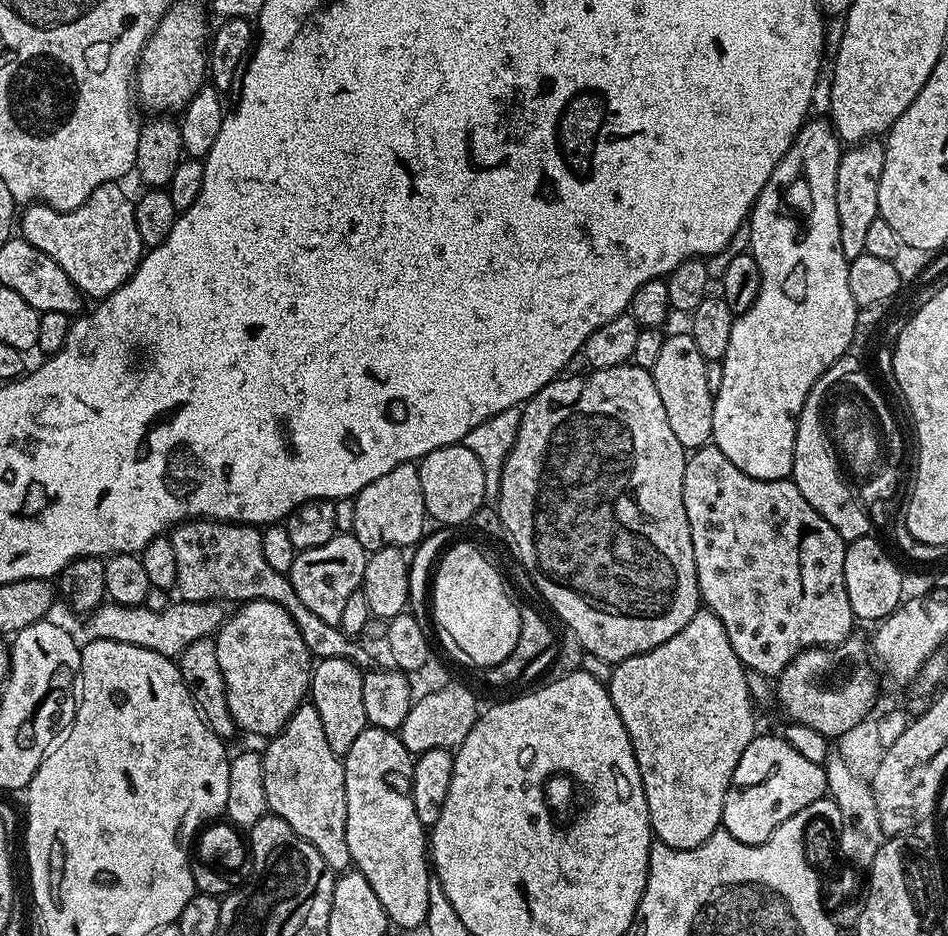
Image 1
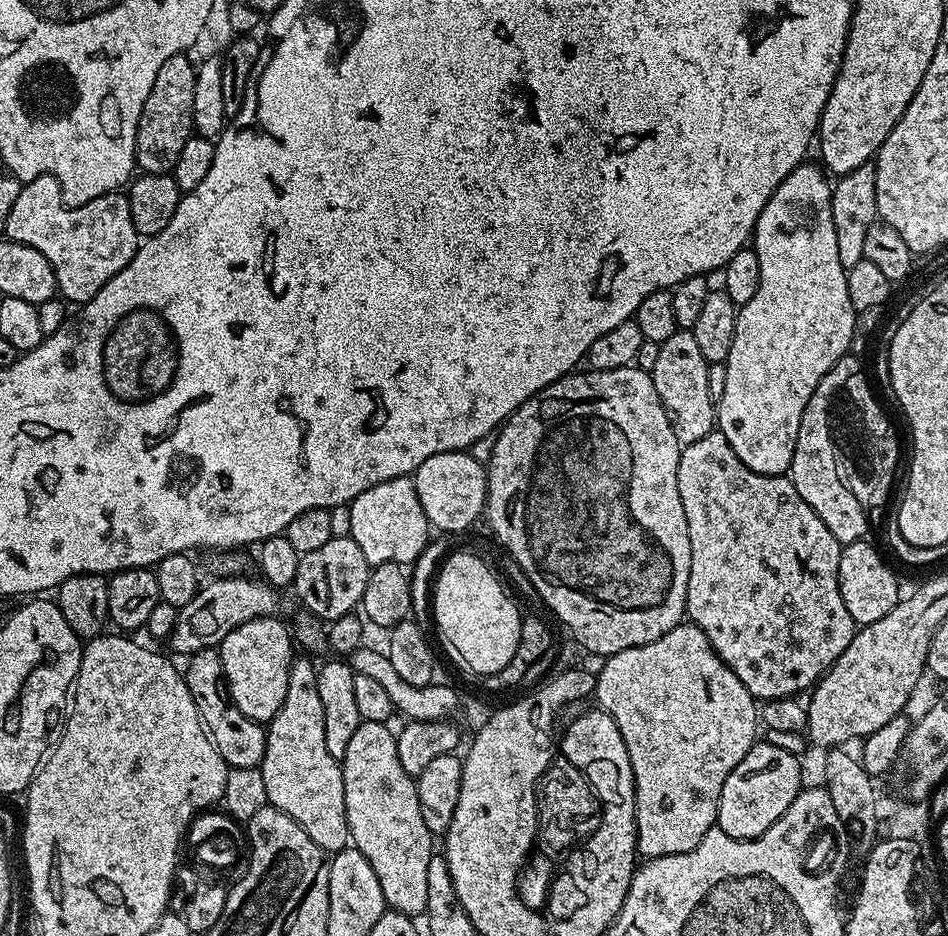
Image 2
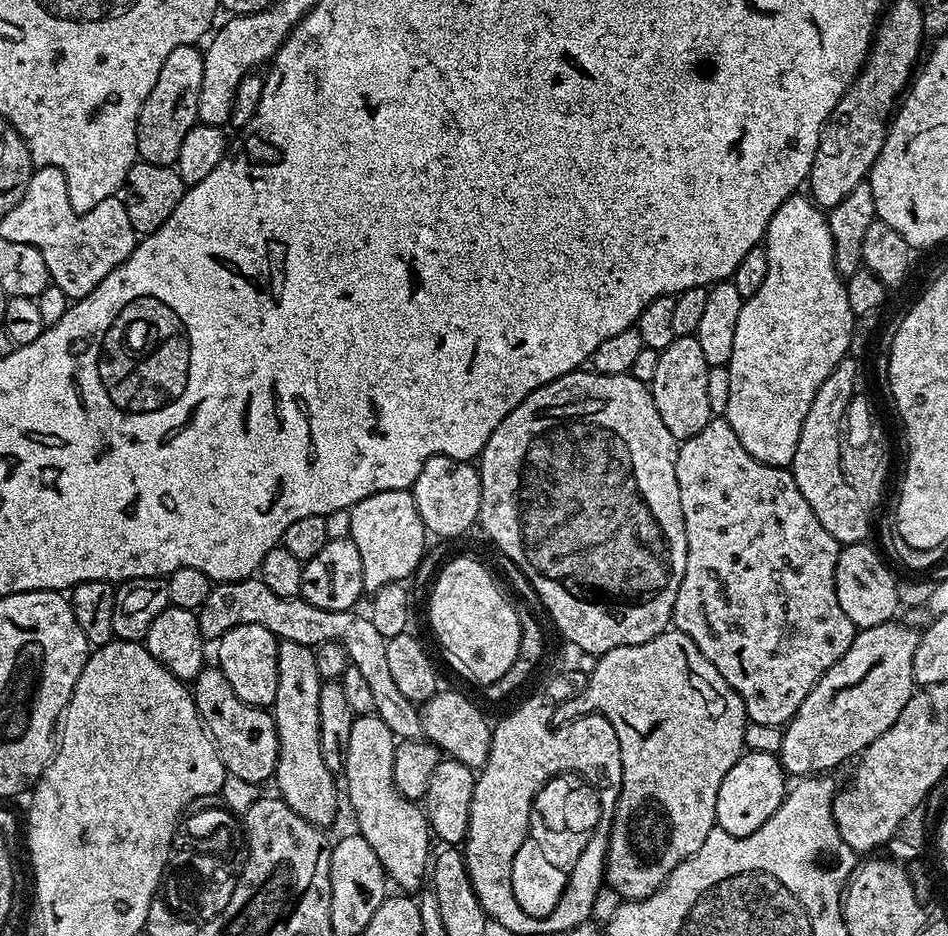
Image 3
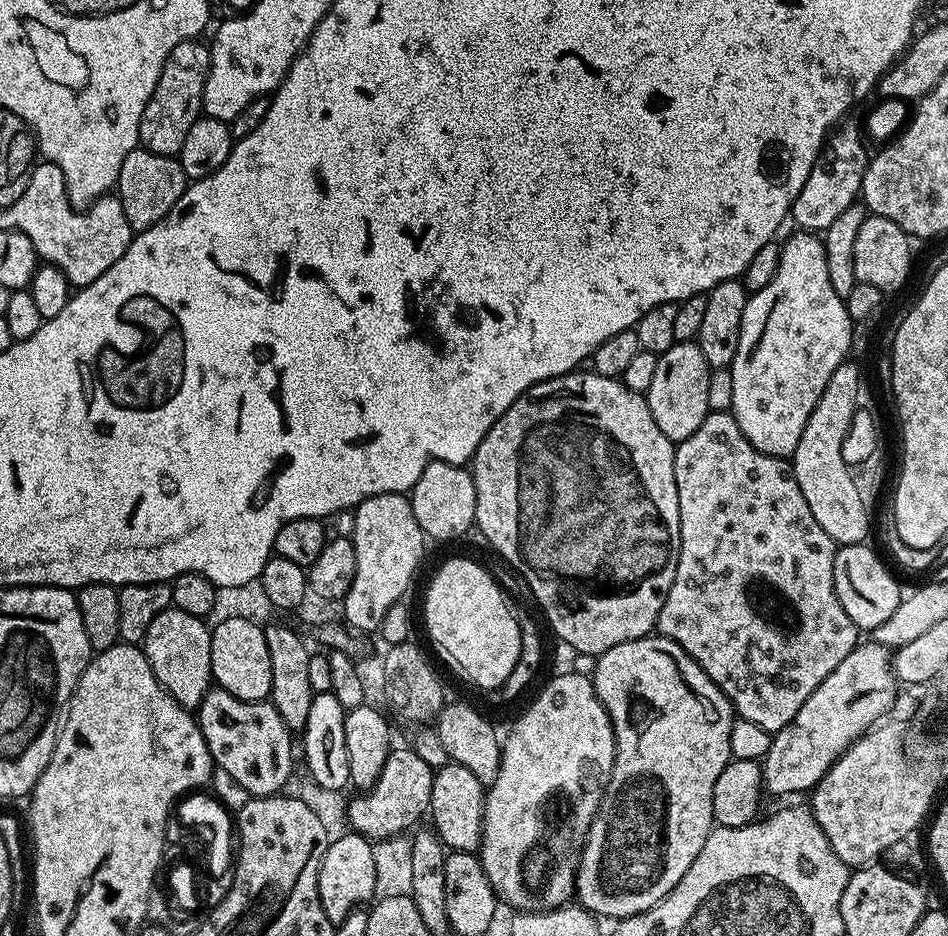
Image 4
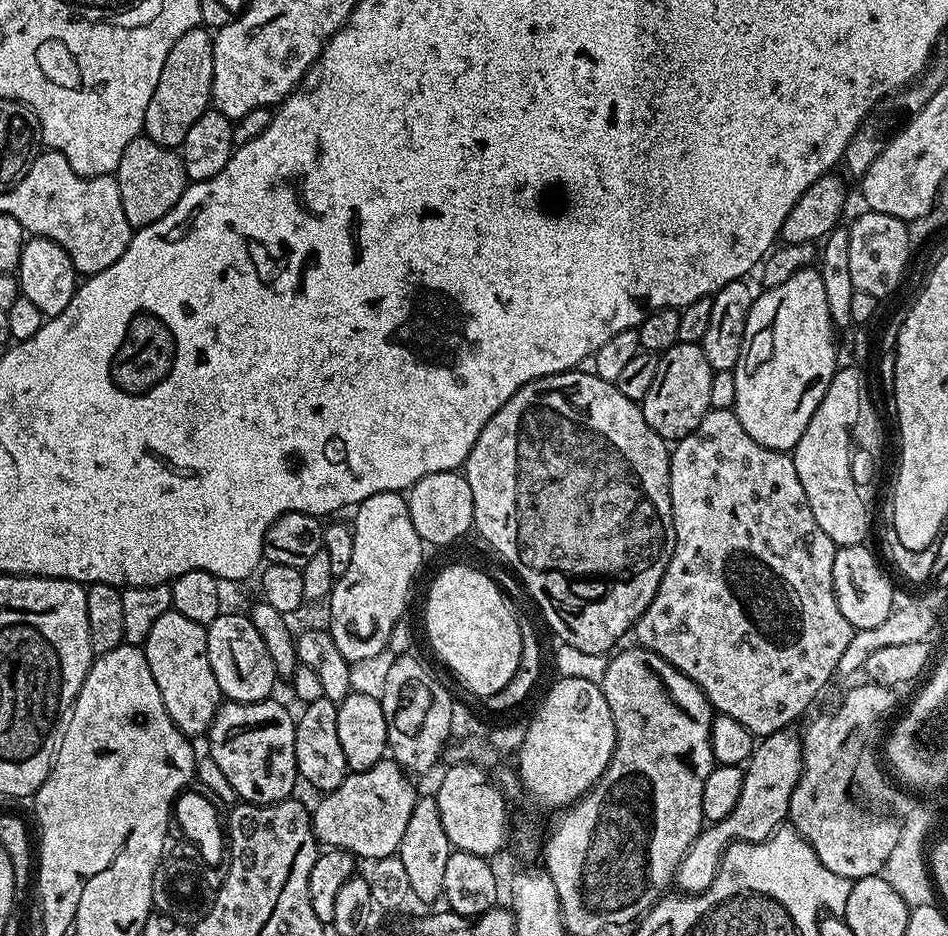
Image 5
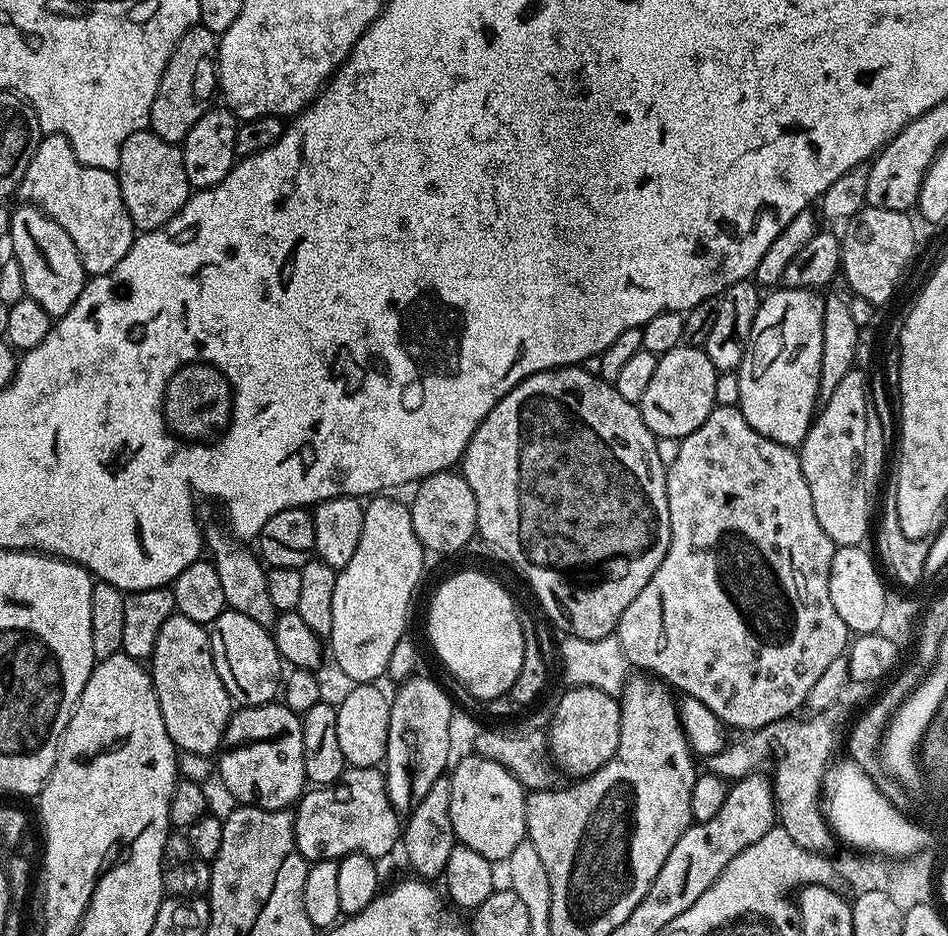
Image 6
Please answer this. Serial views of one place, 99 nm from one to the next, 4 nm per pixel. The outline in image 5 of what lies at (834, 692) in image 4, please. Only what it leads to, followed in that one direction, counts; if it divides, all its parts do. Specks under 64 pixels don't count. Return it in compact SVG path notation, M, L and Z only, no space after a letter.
M785 730L763 737L757 743L752 756L748 759L744 781L742 782L742 794L738 798L738 806L734 806L734 810L730 810L730 814L726 818L709 823L701 831L699 838L690 846L690 850L681 858L680 865L676 867L675 887L680 887L677 889L684 894L705 892L710 886L710 882L714 882L716 871L720 869L720 860L724 857L724 852L729 844L735 844L738 840L753 844L773 836L776 833L776 829L788 820L788 800L798 786L798 778L803 768L804 745L797 733L795 736L792 730Z

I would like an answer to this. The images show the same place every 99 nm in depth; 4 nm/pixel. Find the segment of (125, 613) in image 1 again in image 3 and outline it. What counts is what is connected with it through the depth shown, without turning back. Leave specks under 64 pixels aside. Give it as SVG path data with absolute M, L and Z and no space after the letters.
M259 578L235 580L229 584L217 583L210 590L206 602L196 612L196 621L200 627L200 635L205 641L219 641L234 626L257 624L266 626L276 635L277 641L289 640L315 646L324 644L328 640L338 642L346 650L349 661L366 677L370 691L374 693L375 715L390 726L397 741L419 740L423 737L422 718L420 709L402 690L398 690L394 677L390 674L390 665L386 659L388 641L367 615L360 610L347 612L346 610L322 610L322 606L310 606L310 602L300 599L299 596L282 598L270 590Z

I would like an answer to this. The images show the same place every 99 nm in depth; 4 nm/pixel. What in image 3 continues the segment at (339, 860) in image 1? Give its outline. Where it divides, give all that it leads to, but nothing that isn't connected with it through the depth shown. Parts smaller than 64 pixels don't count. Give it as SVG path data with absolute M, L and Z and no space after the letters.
M282 640L278 643L278 690L276 691L276 703L271 705L270 711L276 721L276 733L278 734L278 762L274 777L275 791L281 800L294 810L306 822L316 825L317 828L327 829L327 824L336 820L336 807L342 804L342 800L336 797L337 777L328 769L326 762L322 762L322 746L318 742L318 694L320 693L321 678L318 674L318 662L315 651L309 645Z

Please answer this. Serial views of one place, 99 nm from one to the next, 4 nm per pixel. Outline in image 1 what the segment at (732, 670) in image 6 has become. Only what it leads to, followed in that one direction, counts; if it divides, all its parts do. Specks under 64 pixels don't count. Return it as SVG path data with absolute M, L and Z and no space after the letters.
M709 442L703 448L695 449L685 459L684 477L682 478L682 502L686 506L686 518L690 518L690 538L694 538L694 566L696 567L696 577L698 578L698 590L703 607L707 611L713 612L726 628L726 638L730 638L730 646L734 646L734 654L744 663L745 669L749 673L757 672L760 676L779 677L792 659L800 652L805 652L807 648L831 648L849 639L853 635L852 624L854 617L850 610L850 598L846 594L846 582L844 581L844 550L846 541L840 537L838 530L802 498L802 490L792 483L791 479L783 480L755 480L750 478L722 450L718 450L715 444Z

